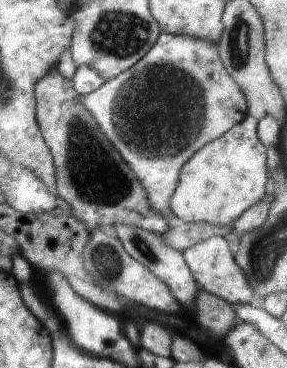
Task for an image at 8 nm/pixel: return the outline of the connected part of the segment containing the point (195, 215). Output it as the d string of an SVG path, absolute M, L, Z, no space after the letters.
M250 114L222 137L200 147L182 167L176 191L170 197L170 211L180 224L212 223L226 227L248 207L266 197L266 147L257 134L258 120Z

